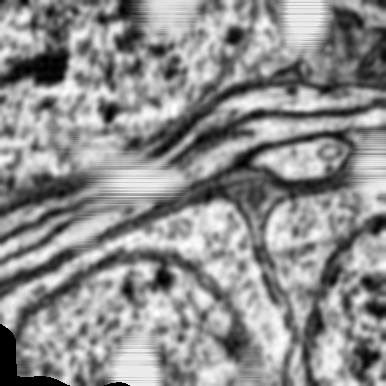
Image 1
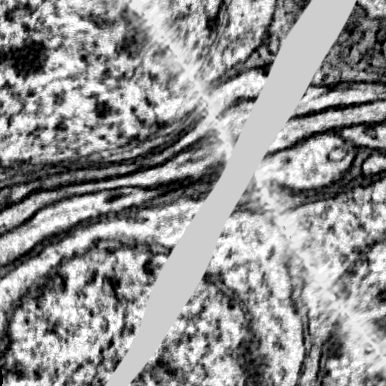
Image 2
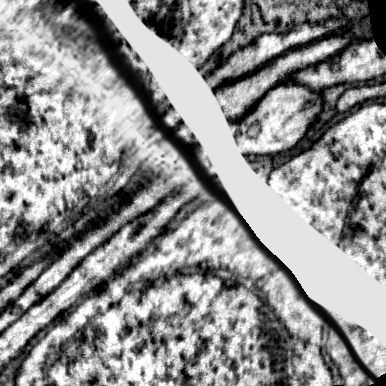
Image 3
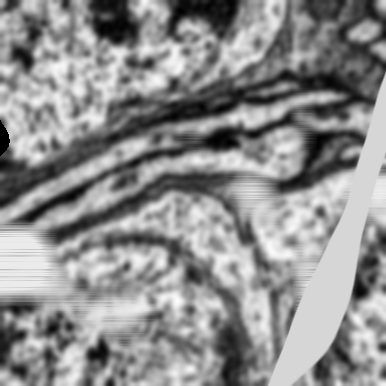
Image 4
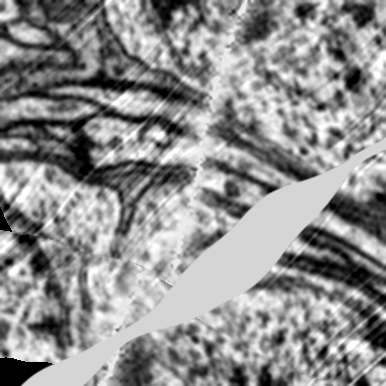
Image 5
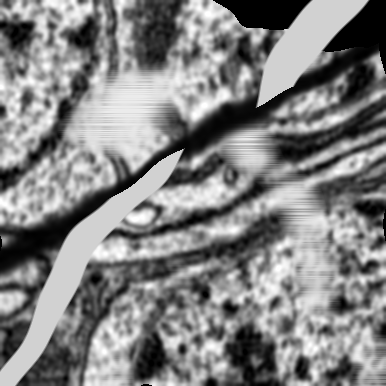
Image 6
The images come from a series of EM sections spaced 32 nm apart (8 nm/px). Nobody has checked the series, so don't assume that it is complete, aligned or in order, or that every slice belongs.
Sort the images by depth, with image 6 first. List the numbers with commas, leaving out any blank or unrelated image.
6, 5, 4, 3, 2, 1

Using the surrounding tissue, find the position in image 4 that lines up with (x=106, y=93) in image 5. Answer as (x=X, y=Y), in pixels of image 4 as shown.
(x=279, y=99)

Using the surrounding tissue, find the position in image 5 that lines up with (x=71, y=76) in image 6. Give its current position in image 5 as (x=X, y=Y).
(x=44, y=293)

